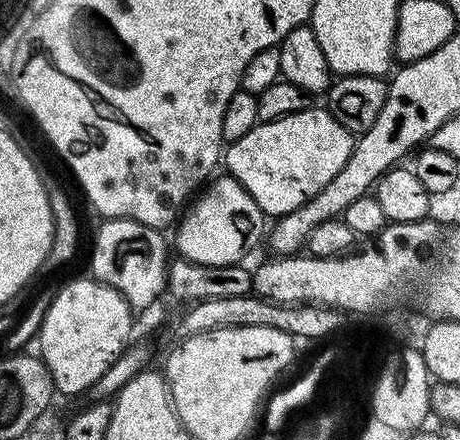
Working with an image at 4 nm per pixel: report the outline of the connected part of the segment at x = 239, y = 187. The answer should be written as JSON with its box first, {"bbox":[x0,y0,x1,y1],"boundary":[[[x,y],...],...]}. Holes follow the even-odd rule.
{"bbox":[177,173,266,267],"boundary":[[[225,173],[222,176],[222,179],[214,178],[192,200],[191,206],[180,220],[177,247],[181,250],[180,254],[193,263],[209,264],[213,267],[236,264],[245,251],[245,242],[248,239],[259,238],[261,230],[263,230],[262,235],[266,230],[265,212],[259,209],[259,205],[255,205],[255,201],[243,189],[243,185],[235,181],[232,175]],[[192,205],[193,208],[191,208]]]}

